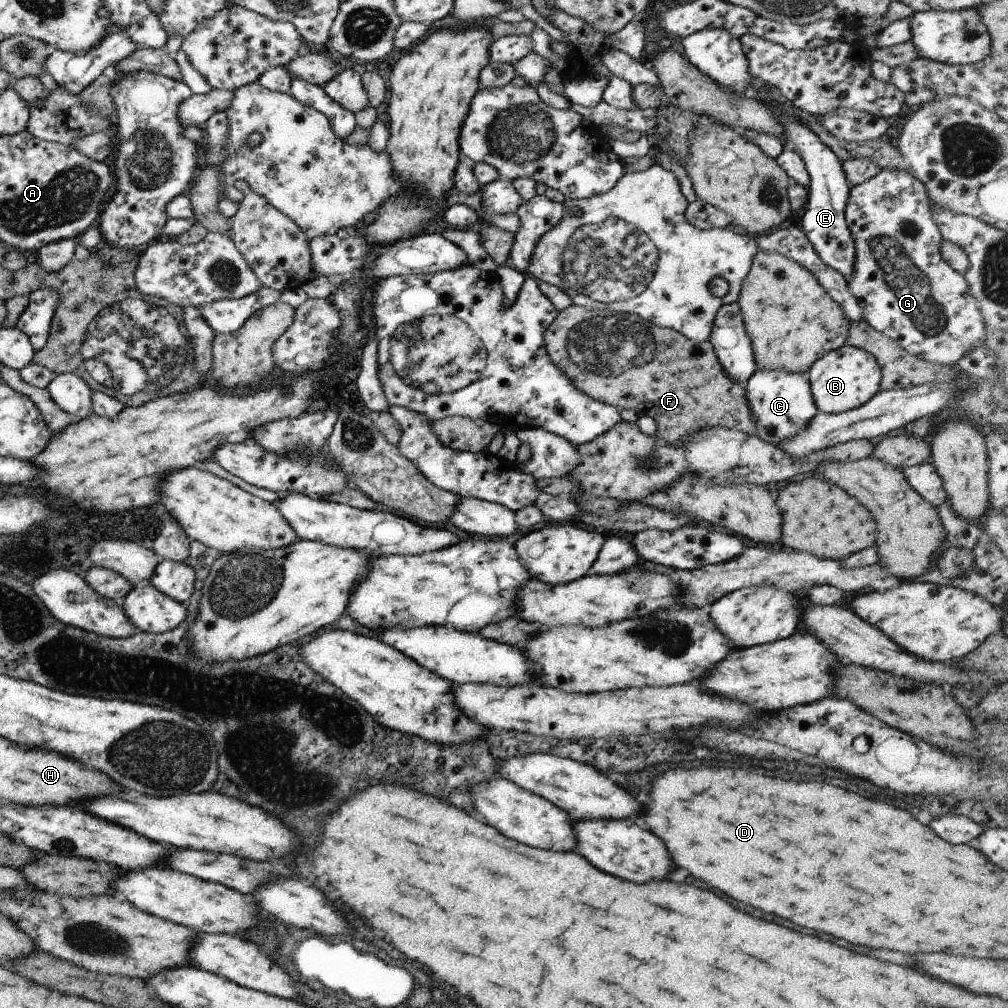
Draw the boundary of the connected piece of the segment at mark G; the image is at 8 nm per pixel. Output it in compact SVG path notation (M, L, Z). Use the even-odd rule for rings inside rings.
M882 169L876 176L862 184L849 189L849 199L846 208L846 219L852 240L855 244L855 259L852 274L846 278L848 290L857 298L863 312L863 319L873 328L879 330L884 336L902 345L910 354L941 365L954 365L974 346L984 346L986 328L981 317L977 300L969 294L967 280L963 274L956 272L940 254L940 243L943 238L939 226L934 222L930 200L923 182L920 182L913 174L906 171L891 171Z

